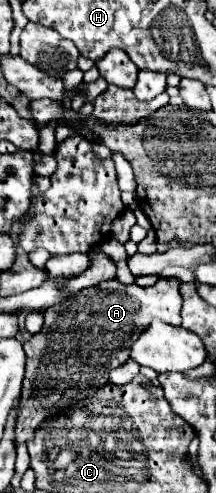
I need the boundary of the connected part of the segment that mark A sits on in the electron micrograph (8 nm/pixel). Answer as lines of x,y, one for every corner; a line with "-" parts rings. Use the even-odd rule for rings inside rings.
160,277
156,285
152,287
140,287
136,283
124,285
118,279
114,281
102,281
94,287
82,289
74,295
68,295
60,305
52,305
52,309
46,309
44,313
44,327
40,333
32,335
26,345
26,375
22,383
22,397
20,397
20,409
16,419
16,443
26,443
34,439
36,429
46,419
54,417
60,411
60,405
64,405
68,399
84,401
92,397
100,387
108,383
110,371
124,365
128,361
128,353
132,343
136,341
140,329
144,325
150,325
152,319
164,319
170,325
180,325
180,281
178,279
164,279

